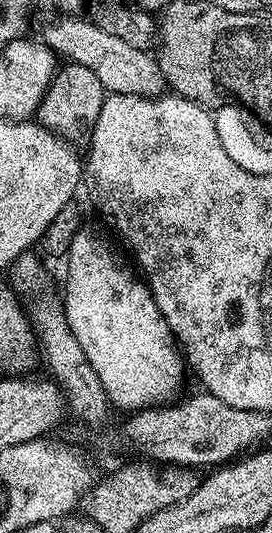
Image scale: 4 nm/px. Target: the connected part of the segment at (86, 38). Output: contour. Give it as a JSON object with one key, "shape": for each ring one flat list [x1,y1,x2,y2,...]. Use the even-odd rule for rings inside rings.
{"shape":[[54,16,43,28,41,41,66,62,75,62,91,70,107,94,157,98,167,89,166,78,158,67,158,59,149,49,132,48,119,37,104,32,94,20,85,22,84,19,82,16]]}

